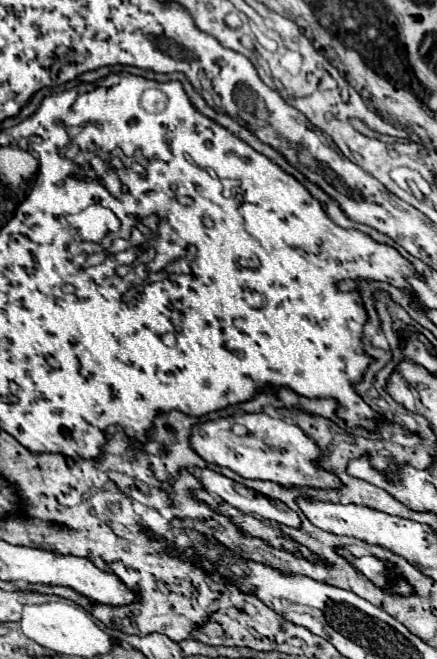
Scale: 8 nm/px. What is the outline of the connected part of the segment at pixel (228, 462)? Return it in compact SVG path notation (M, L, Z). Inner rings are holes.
M244 413L238 417L220 417L214 421L196 423L190 431L190 447L206 463L228 467L244 479L266 479L286 487L340 487L340 479L316 463L320 459L320 449L316 443L308 439L298 425L266 413Z

